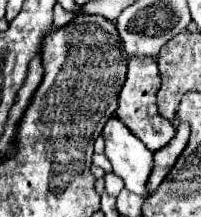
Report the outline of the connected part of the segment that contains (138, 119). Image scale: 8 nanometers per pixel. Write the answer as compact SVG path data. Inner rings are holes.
M131 58L129 60L129 72L127 72L127 80L125 86L119 94L119 106L117 106L117 116L127 124L127 128L131 132L137 134L137 138L151 150L159 150L163 148L173 136L175 136L175 126L163 118L157 110L155 104L155 96L161 88L161 78L159 78L159 70L157 70L157 62L151 58Z

